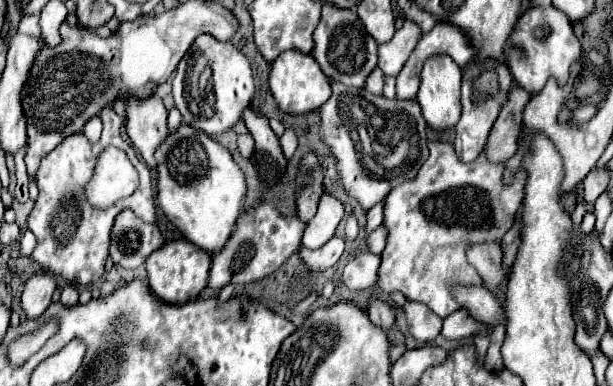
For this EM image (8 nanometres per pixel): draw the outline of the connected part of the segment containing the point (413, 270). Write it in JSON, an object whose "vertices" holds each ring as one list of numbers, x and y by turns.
{"vertices":[[430,142,430,158,420,168,418,176,414,180,408,180,396,188,390,190,390,194,384,200,384,226,388,230,388,244,382,252,382,264,378,270,378,286,384,290,384,294,390,294,392,290,402,292,408,300,422,302,430,306,430,310,442,318,452,314,460,308,460,304,450,294,448,280,460,280,460,282,482,282,478,272,468,264,464,246,474,242,500,242,502,236,512,228,512,218,522,204,522,192,526,174,518,172,518,178,514,178,514,184,504,186,502,184,502,172,504,164,490,164,484,154,480,154,474,162,466,164,460,162,454,154,454,146,448,142]]}

